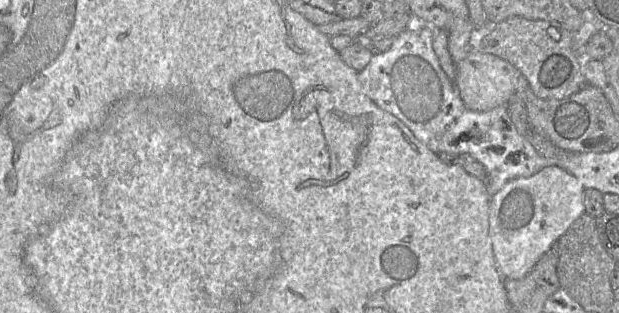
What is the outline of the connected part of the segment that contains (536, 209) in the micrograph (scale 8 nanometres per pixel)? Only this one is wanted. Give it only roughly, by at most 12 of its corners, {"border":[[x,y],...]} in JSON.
{"border":[[558,166],[507,182],[489,236],[505,278],[522,279],[585,213]]}

